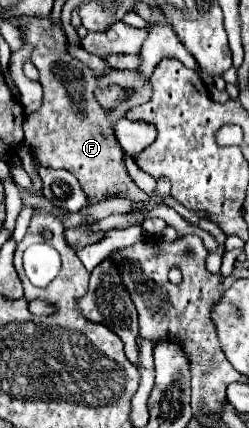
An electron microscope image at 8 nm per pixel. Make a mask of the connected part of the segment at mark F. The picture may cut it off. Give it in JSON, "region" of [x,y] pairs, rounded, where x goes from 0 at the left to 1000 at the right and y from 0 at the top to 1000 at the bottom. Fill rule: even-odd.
{"region":[[[92,42],[92,51],[76,51],[76,65],[100,75],[100,98],[133,103],[133,112],[141,112],[124,126],[124,145],[157,164],[165,201],[173,201],[173,248],[149,262],[133,262],[124,271],[108,271],[108,280],[92,285],[100,332],[124,341],[157,383],[197,388],[197,393],[261,393],[285,407],[301,407],[301,416],[325,430],[325,444],[349,458],[349,481],[390,477],[398,467],[414,467],[414,458],[510,463],[542,477],[550,491],[574,495],[582,509],[631,505],[631,509],[663,514],[679,528],[695,528],[711,537],[711,556],[783,547],[815,561],[815,570],[839,589],[863,589],[871,561],[839,542],[823,542],[791,528],[767,528],[695,486],[614,472],[510,407],[502,355],[462,318],[462,285],[478,276],[502,276],[502,266],[526,252],[566,248],[574,238],[602,234],[610,203],[598,187],[574,182],[566,173],[550,173],[542,164],[478,164],[446,157],[430,157],[418,173],[390,182],[365,159],[293,140],[261,121],[261,79],[237,56],[221,61],[205,51],[205,42],[157,42],[157,47]],[[422,196],[478,196],[478,201],[510,201],[518,208],[510,234],[486,238],[446,262],[414,257],[373,224],[373,210],[390,201],[422,201]]]}

